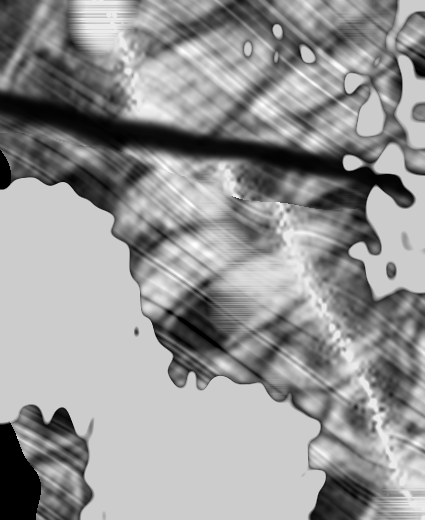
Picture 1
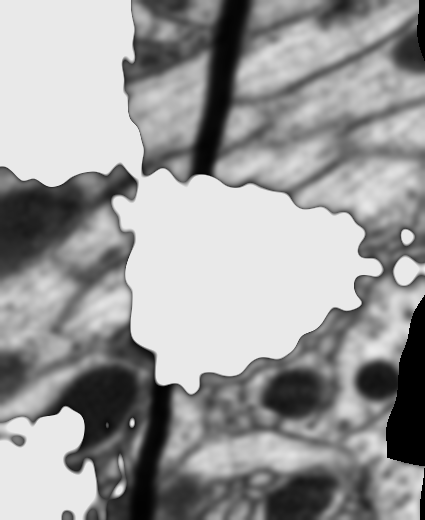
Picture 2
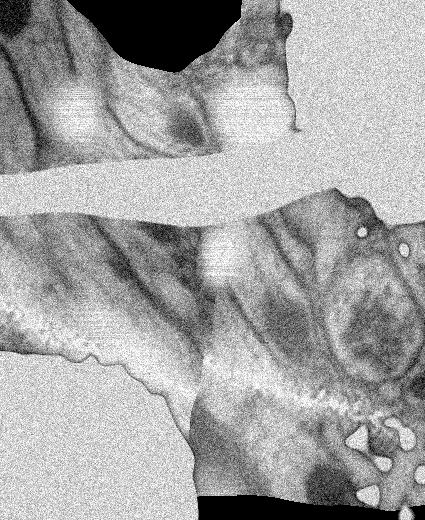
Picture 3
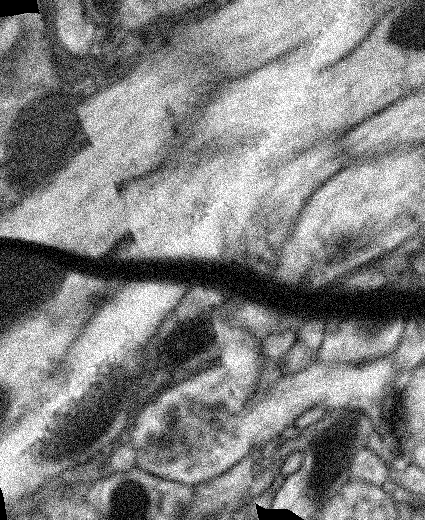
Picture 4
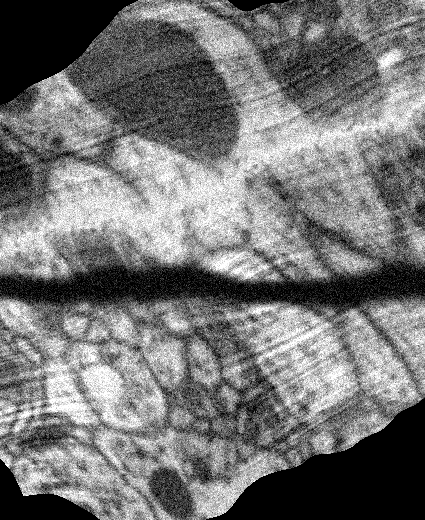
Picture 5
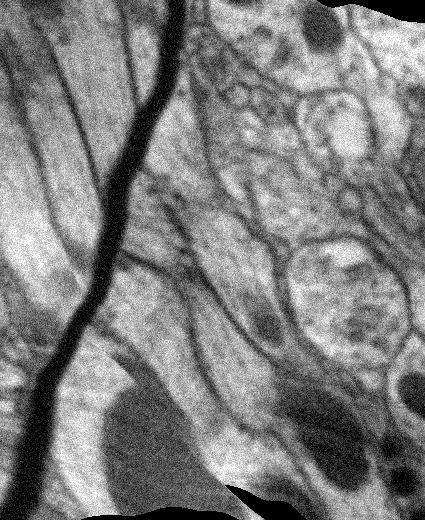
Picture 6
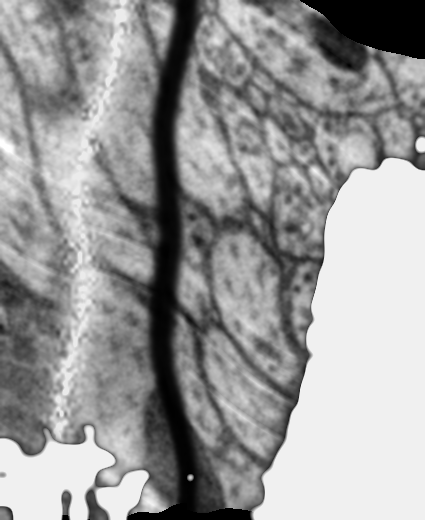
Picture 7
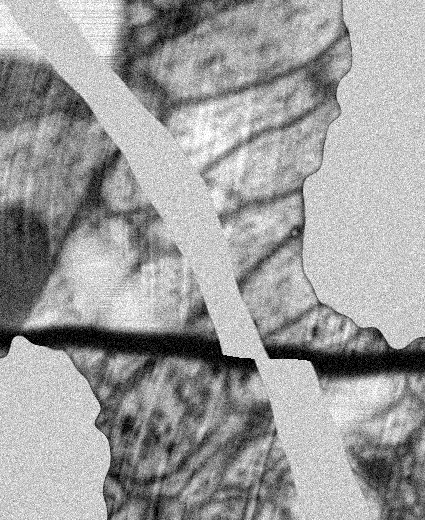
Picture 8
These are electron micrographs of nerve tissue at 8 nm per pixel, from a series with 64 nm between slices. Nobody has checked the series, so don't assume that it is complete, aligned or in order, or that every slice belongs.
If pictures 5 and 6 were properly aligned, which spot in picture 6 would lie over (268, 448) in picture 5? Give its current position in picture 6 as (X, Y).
(218, 37)

